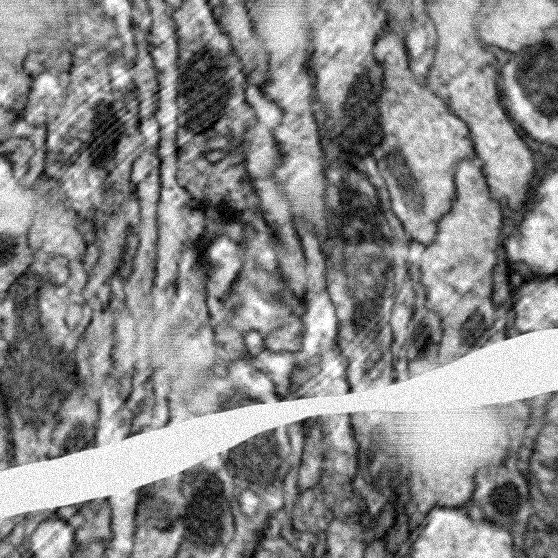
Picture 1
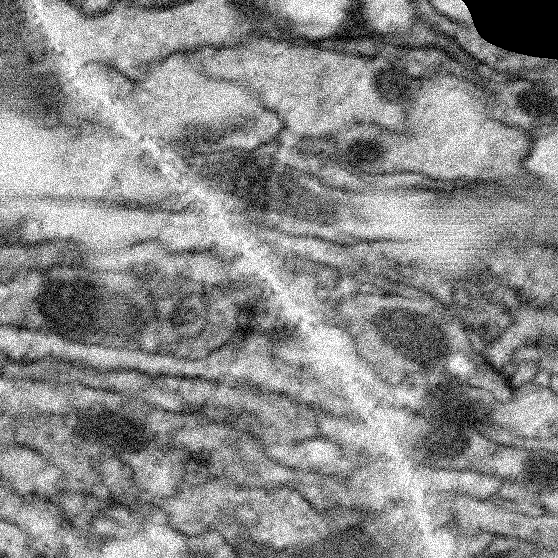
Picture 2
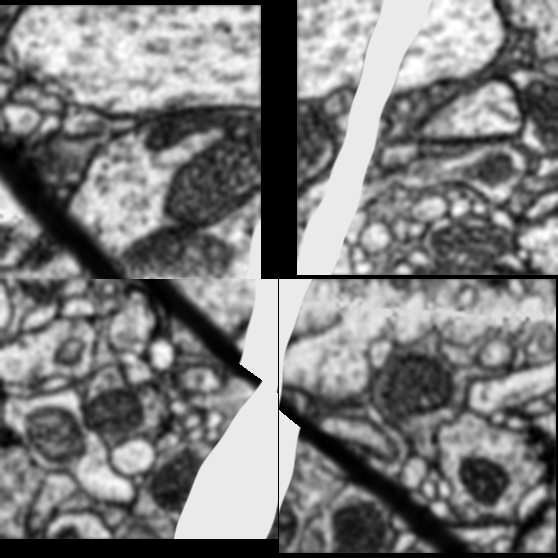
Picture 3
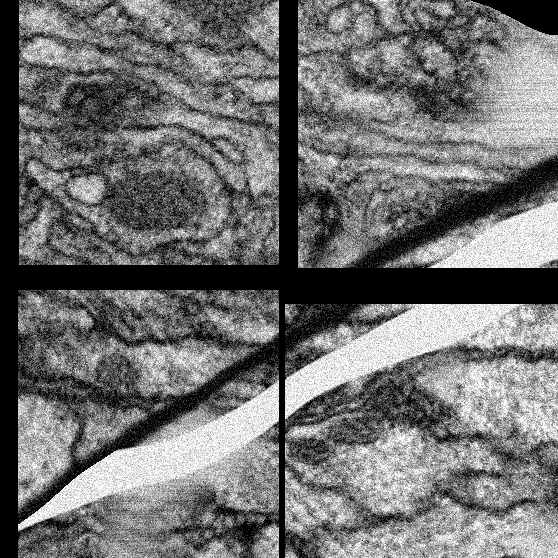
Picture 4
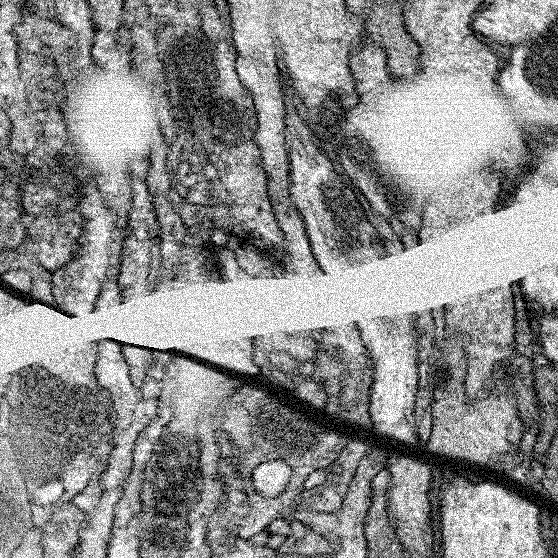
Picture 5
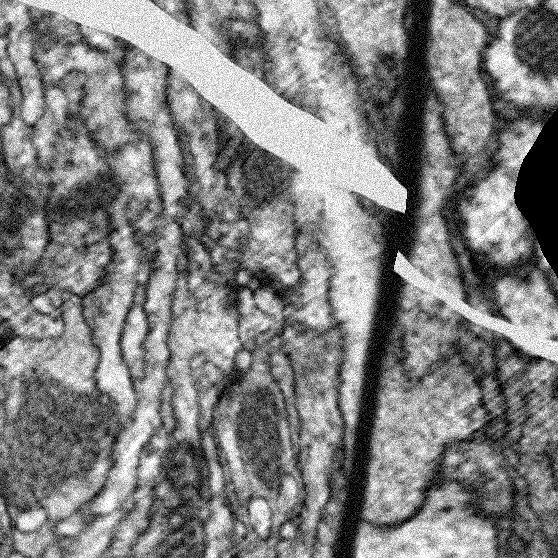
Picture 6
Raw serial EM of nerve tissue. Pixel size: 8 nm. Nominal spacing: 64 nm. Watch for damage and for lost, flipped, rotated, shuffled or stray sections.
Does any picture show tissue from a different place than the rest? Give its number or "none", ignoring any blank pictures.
3

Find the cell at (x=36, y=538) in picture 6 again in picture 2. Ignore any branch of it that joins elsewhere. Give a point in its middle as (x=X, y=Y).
(x=298, y=549)

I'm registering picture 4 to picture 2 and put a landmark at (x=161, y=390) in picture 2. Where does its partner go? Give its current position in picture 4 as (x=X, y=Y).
(x=402, y=142)

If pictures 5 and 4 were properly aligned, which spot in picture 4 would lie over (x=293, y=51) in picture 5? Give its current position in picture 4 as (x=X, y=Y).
(x=492, y=372)

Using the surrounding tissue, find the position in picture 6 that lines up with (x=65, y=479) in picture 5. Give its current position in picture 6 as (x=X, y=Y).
(x=49, y=507)

